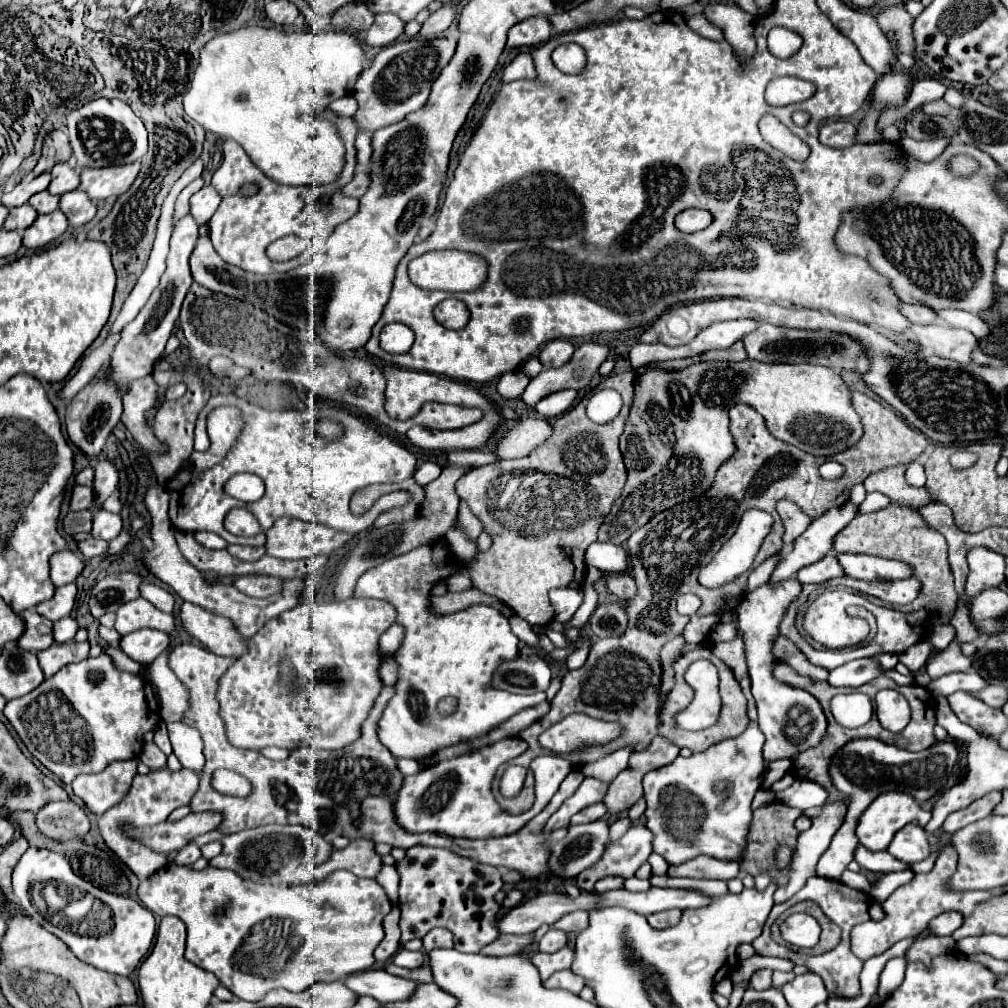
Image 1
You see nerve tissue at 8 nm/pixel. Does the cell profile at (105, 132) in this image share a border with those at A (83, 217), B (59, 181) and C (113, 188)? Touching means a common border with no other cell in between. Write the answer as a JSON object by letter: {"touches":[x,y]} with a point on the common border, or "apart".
{"A":"apart","B":{"touches":[75,167]},"C":{"touches":[107,166]}}

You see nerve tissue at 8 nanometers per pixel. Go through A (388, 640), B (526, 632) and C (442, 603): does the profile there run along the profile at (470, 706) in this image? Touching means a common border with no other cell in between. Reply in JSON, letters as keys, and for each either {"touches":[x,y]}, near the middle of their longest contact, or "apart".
{"A":{"touches":[404,635]},"B":{"touches":[512,630]},"C":{"touches":[466,608]}}

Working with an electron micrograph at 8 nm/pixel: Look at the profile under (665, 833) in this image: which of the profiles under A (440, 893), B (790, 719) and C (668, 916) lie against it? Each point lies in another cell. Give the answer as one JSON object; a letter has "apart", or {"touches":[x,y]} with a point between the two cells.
{"A":"apart","B":{"touches":[763,739]},"C":"apart"}

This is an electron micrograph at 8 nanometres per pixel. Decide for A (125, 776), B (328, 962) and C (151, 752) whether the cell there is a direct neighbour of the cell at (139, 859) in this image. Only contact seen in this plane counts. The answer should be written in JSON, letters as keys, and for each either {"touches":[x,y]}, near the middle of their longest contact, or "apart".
{"A":{"touches":[121,799]},"B":{"touches":[153,871]},"C":{"touches":[157,769]}}

